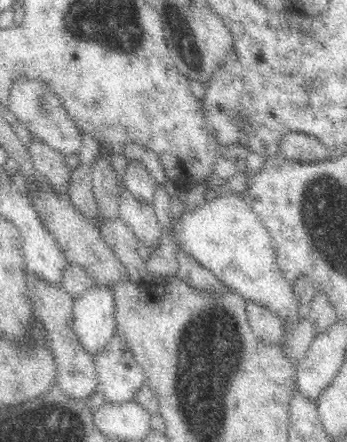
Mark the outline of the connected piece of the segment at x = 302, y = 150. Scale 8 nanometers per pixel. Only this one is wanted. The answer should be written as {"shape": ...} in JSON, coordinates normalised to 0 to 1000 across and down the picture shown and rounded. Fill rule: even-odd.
{"shape":[[[827,301],[807,328],[807,348],[853,364],[951,362],[948,339],[911,310],[873,301]]]}

